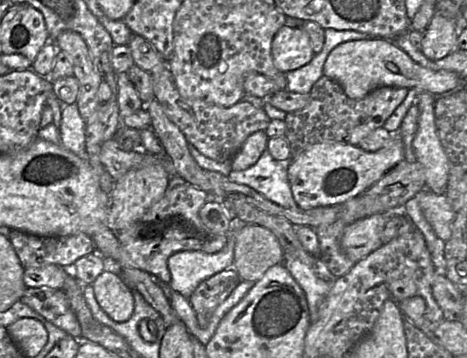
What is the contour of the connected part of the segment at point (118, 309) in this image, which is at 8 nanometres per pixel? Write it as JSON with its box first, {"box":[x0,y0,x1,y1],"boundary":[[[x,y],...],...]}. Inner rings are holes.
{"box":[91,271,134,322],"boundary":[[[103,271],[91,285],[98,304],[113,320],[125,322],[132,316],[134,298],[120,276]]]}

